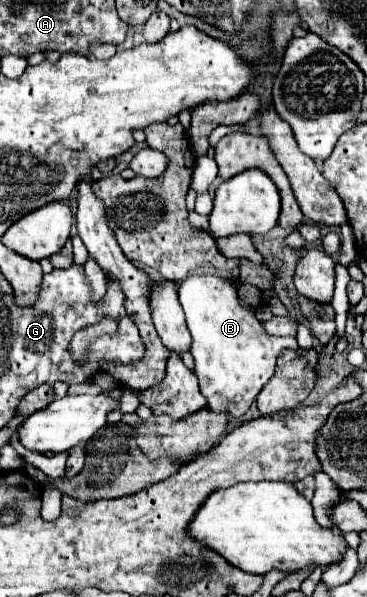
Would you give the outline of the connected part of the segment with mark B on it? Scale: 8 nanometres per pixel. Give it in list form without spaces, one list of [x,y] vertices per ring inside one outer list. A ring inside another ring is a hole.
[[[210,274],[188,276],[178,288],[178,296],[180,296],[180,304],[186,312],[188,330],[192,334],[190,354],[194,356],[194,372],[196,372],[198,382],[200,382],[200,392],[208,400],[208,408],[212,412],[228,412],[234,418],[242,416],[250,408],[250,404],[254,402],[258,392],[264,388],[264,384],[270,380],[270,376],[274,376],[276,358],[280,356],[280,352],[300,348],[296,338],[292,338],[292,336],[288,336],[288,338],[270,336],[264,330],[264,326],[256,320],[254,312],[240,306],[236,282],[230,278],[210,276]]]

